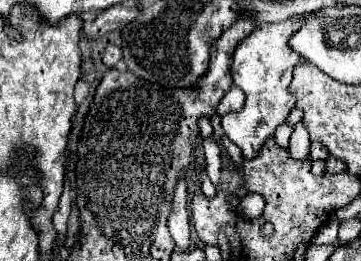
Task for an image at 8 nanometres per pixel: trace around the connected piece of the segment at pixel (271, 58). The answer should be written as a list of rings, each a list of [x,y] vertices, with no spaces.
[[[290,18],[282,24],[260,24],[254,34],[242,40],[232,58],[232,80],[234,84],[244,90],[246,102],[240,112],[230,112],[222,116],[222,128],[226,136],[242,150],[244,160],[252,160],[260,154],[264,142],[274,136],[276,128],[288,118],[290,110],[294,108],[294,96],[290,94],[288,86],[292,82],[292,70],[302,56],[294,54],[286,42],[290,34],[300,26],[298,18]]]

